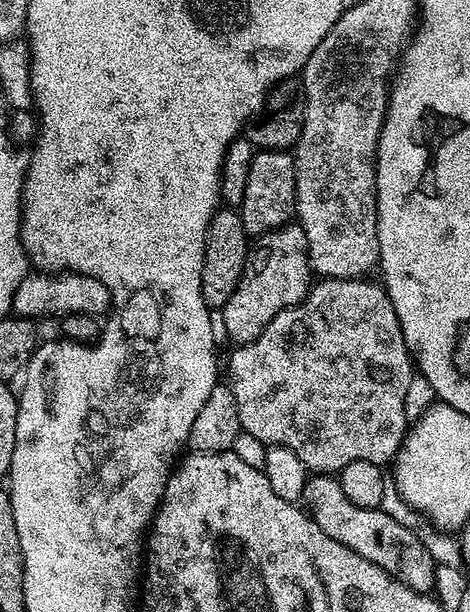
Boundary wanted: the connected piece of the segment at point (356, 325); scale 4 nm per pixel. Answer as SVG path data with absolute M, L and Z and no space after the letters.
M320 278L308 291L308 295L296 306L286 308L266 324L262 336L252 342L235 347L236 350L228 358L227 386L234 392L234 400L238 404L238 420L243 433L258 436L267 447L281 446L294 452L308 472L335 475L346 464L354 460L370 460L370 464L383 467L391 463L400 450L404 436L410 429L410 420L406 416L406 388L410 388L410 380L414 376L412 355L406 348L406 340L402 336L402 328L398 324L398 316L387 290L379 281L368 282L364 278Z

